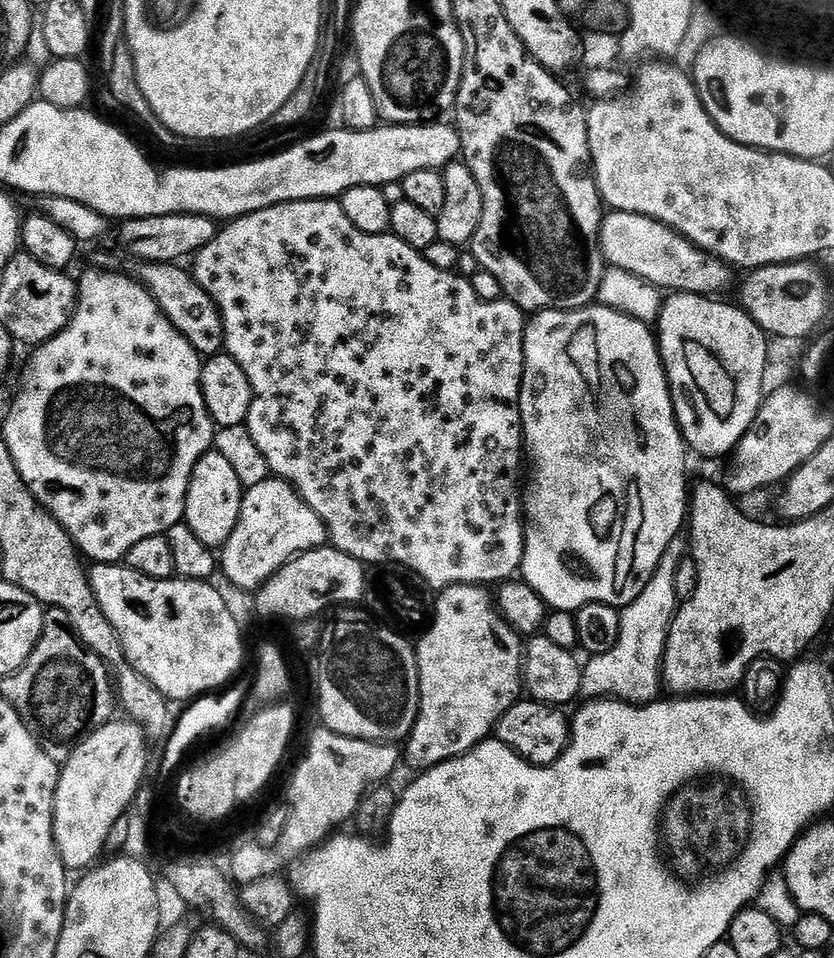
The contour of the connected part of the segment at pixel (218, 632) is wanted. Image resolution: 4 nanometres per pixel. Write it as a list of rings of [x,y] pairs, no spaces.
[[[123,563],[96,564],[91,569],[90,579],[98,604],[102,606],[102,614],[106,614],[122,642],[124,657],[169,701],[191,702],[235,681],[232,679],[236,671],[244,664],[244,636],[231,606],[224,601],[215,583],[183,578],[155,580],[138,574]]]

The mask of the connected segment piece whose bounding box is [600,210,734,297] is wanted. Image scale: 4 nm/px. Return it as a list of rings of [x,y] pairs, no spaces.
[[[609,211],[600,228],[600,245],[604,259],[613,268],[630,270],[638,278],[649,280],[661,290],[672,294],[693,292],[699,296],[715,297],[724,294],[732,284],[733,269],[717,256],[704,252],[697,244],[691,244],[672,228],[667,228],[661,220],[649,216],[639,216],[633,212]]]

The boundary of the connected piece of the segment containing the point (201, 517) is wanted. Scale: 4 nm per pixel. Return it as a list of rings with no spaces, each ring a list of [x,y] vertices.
[[[210,451],[194,466],[194,474],[190,478],[190,486],[186,494],[183,523],[198,534],[199,540],[213,550],[223,549],[224,543],[234,534],[238,526],[238,518],[242,510],[242,502],[246,489],[238,482],[238,474],[222,454]]]

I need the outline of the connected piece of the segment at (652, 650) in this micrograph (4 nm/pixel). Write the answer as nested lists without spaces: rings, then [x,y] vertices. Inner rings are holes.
[[[677,538],[670,542],[666,554],[662,554],[662,562],[658,562],[650,582],[646,582],[646,590],[642,590],[642,594],[638,594],[638,598],[634,598],[634,602],[627,604],[621,611],[622,634],[618,638],[618,646],[614,646],[614,650],[609,650],[606,654],[591,657],[587,661],[589,664],[585,663],[583,665],[582,686],[580,687],[581,697],[587,698],[589,701],[603,700],[605,698],[623,700],[626,704],[643,706],[653,703],[661,695],[664,651],[666,650],[672,619],[675,618],[678,607],[674,580],[678,564],[686,556],[686,544],[685,541],[684,544],[682,541],[683,539]]]

